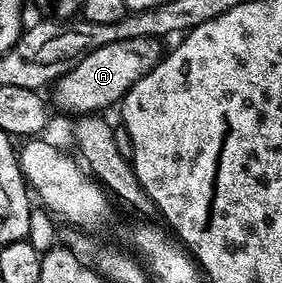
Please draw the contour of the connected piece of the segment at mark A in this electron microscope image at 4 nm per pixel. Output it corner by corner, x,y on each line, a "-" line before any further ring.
141,36
140,38
128,38
124,42
108,42
108,46
100,46
96,50
92,50
73,66
67,68
57,80
53,81
55,106
62,112
98,114
106,110
102,108
108,107
109,104
117,105
137,80
144,78
144,74
148,74
158,65
160,59
158,44
157,39

